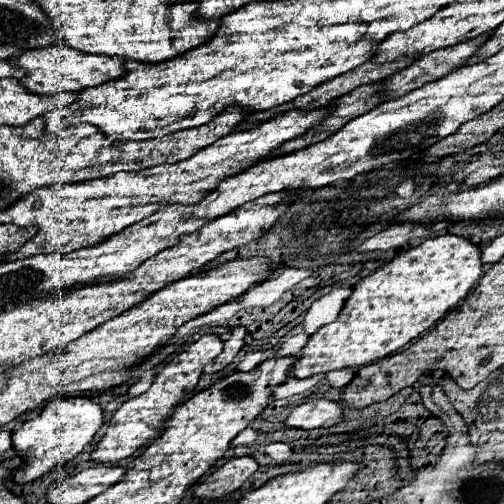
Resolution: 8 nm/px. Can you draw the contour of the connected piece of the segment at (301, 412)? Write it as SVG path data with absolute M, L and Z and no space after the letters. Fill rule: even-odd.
M308 400L292 410L292 414L286 420L286 426L290 428L322 428L328 422L342 422L344 420L344 410L338 402L334 400Z

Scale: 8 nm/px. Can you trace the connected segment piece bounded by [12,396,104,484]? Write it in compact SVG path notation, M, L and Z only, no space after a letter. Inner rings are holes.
M70 396L52 400L50 404L44 406L40 416L24 422L20 430L12 432L12 446L26 454L26 464L14 474L14 480L18 484L26 484L48 474L54 466L70 462L84 450L84 446L92 442L94 434L100 430L102 424L104 424L104 412L92 398Z

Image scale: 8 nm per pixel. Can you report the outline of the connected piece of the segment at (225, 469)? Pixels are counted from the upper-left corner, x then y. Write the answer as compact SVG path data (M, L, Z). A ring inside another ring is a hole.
M252 456L232 458L224 466L216 468L202 484L198 484L194 496L198 496L200 500L222 498L238 490L256 470L258 470L258 462Z

